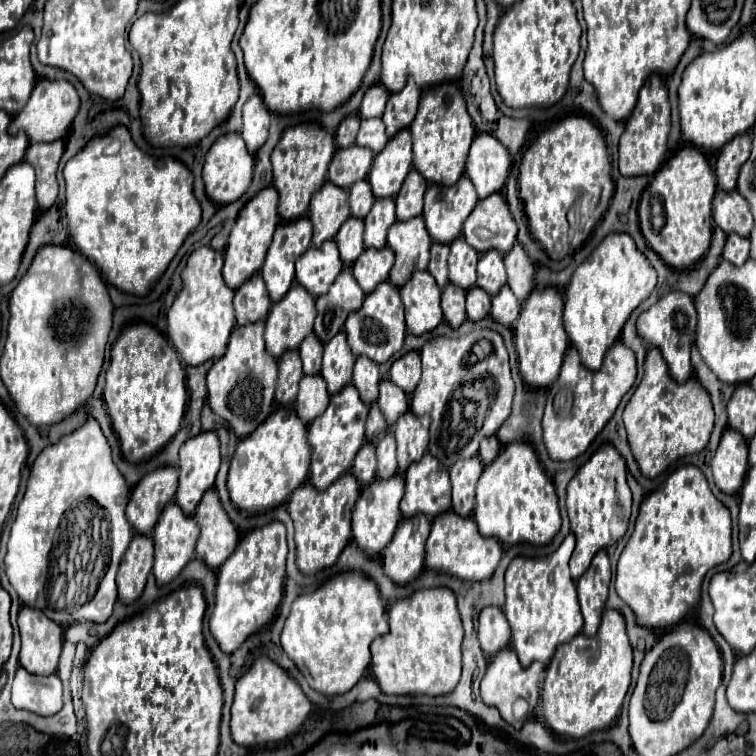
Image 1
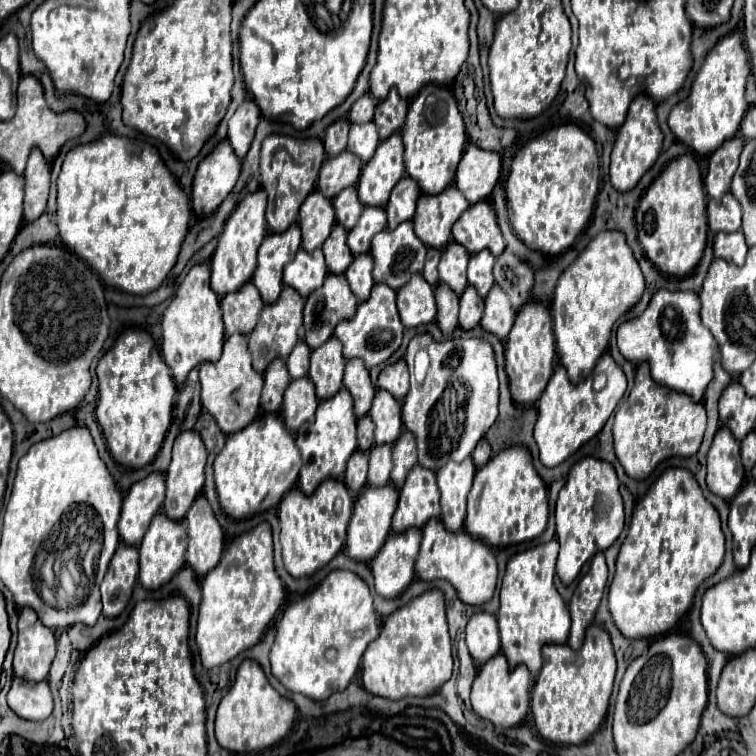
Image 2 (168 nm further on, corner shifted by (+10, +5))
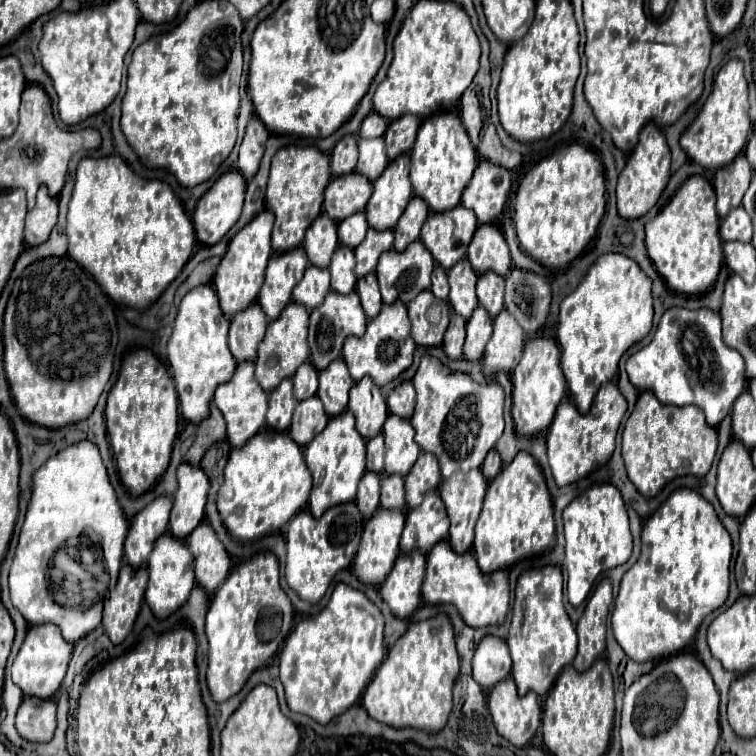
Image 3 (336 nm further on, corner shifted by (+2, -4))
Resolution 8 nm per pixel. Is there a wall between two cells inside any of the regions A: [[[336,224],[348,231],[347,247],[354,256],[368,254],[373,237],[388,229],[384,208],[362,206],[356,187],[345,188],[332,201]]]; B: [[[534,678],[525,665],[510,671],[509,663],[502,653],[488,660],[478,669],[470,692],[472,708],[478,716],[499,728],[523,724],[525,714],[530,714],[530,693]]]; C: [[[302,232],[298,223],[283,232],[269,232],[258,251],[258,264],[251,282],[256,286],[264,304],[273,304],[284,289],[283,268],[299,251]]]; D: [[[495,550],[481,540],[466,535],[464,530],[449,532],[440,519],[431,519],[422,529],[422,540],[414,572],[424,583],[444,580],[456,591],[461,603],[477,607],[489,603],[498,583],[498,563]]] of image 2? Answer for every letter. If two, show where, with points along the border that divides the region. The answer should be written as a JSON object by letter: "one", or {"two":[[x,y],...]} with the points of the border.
{"A":{"two":[[363,207],[358,219],[349,231]]},"B":"one","C":"one","D":"one"}

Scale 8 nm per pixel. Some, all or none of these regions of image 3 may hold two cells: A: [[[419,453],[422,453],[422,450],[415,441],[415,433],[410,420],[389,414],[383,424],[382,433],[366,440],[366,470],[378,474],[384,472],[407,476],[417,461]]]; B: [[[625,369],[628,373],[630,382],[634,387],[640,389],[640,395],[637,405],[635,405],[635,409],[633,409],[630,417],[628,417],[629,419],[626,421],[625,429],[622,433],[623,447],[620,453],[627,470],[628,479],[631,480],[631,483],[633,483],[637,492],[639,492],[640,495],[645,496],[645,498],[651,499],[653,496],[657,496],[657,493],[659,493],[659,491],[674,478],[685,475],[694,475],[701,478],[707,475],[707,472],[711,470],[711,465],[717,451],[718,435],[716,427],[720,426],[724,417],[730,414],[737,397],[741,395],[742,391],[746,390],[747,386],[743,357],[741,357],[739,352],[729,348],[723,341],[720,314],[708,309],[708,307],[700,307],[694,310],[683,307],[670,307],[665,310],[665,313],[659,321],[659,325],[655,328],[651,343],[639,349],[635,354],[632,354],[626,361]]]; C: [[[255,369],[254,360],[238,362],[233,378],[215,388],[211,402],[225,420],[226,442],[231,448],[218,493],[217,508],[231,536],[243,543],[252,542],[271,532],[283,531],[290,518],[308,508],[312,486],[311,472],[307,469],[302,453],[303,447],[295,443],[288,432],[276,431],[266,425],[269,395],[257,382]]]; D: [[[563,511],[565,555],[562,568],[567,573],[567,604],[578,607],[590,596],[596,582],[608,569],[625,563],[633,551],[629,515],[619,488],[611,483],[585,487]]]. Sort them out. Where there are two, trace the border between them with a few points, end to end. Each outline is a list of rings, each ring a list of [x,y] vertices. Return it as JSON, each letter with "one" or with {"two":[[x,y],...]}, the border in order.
{"A":{"two":[[382,433],[384,452],[384,471]]},"B":{"two":[[640,390],[650,389],[664,404],[694,404],[703,411],[705,420],[715,428]]},"C":{"two":[[265,425],[242,444],[231,449]]},"D":"one"}

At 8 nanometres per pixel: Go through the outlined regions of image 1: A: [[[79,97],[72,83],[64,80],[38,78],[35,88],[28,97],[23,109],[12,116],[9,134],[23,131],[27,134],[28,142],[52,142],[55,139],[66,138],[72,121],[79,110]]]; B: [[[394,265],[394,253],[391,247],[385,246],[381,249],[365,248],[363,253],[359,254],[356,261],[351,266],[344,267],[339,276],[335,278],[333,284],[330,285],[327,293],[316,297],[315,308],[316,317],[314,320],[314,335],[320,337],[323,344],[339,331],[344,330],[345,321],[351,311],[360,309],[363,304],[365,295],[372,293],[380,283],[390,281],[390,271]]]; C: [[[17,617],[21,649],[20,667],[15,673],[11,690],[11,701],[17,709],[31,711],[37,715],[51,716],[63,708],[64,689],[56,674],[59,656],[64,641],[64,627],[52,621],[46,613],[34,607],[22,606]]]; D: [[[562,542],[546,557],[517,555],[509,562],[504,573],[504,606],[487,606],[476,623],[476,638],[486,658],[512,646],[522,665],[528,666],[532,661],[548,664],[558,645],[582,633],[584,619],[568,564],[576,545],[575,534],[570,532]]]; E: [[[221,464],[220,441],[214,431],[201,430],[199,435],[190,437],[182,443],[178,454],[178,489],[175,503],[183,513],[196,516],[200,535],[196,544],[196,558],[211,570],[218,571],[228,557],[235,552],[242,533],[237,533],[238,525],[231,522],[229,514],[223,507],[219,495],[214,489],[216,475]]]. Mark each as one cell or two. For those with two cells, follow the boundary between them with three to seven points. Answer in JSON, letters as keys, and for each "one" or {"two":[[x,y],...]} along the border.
{"A":"one","B":{"two":[[349,267],[350,273],[365,294]]},"C":{"two":[[20,666],[24,666],[31,672],[39,674],[55,673]]},"D":{"two":[[502,608],[511,631],[510,645]]},"E":{"two":[[213,488],[209,488],[200,497],[194,508],[195,514]]}}

